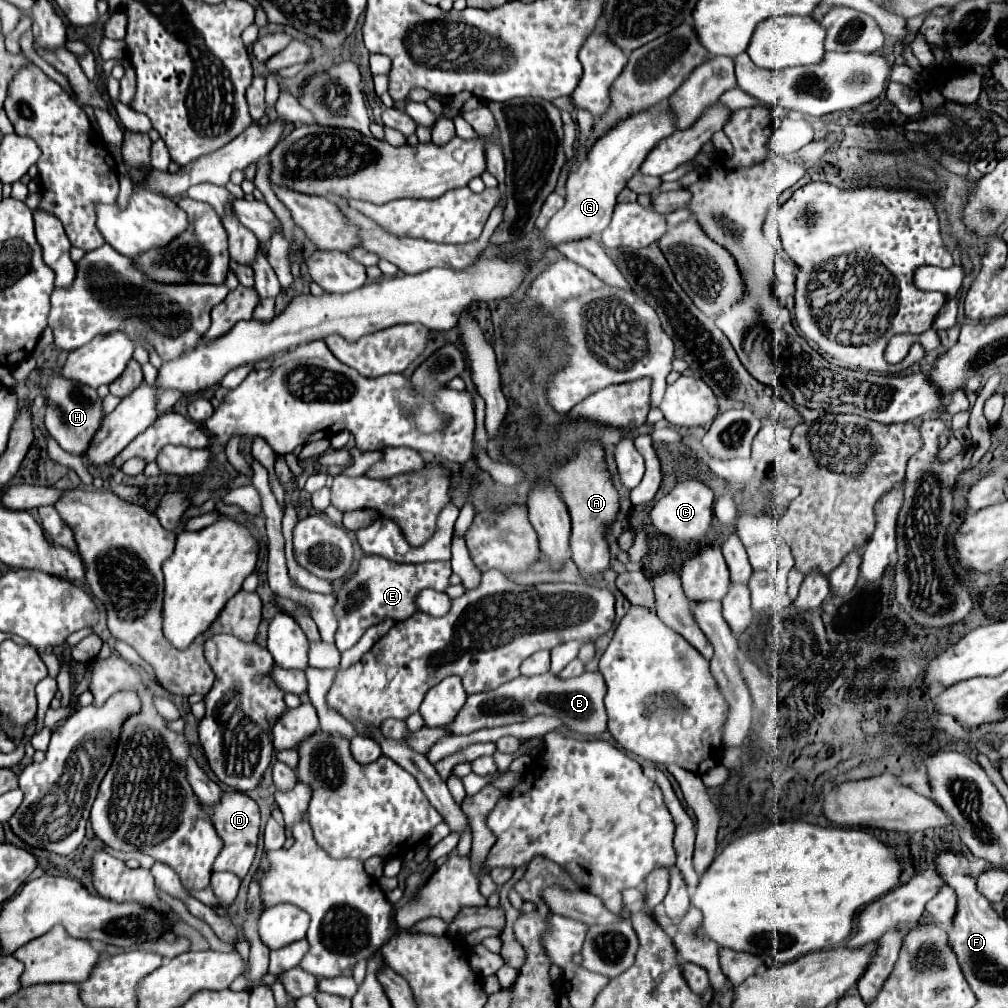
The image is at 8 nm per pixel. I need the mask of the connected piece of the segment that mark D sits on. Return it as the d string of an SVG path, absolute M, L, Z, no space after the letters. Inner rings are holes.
M224 791L224 795L220 797L220 803L212 805L212 807L204 807L218 837L222 839L224 847L220 849L216 861L214 861L214 871L230 871L234 875L238 875L240 879L248 873L254 855L256 855L256 843L258 843L261 816L260 809L256 805L254 799L250 799L246 793L238 793L238 791Z

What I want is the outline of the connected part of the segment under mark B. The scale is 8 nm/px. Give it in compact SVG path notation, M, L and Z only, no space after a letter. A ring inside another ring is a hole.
M586 671L572 679L562 679L552 673L544 673L536 677L520 675L514 681L500 685L496 691L470 695L462 711L448 725L448 731L464 735L484 727L522 723L532 719L534 715L548 715L548 717L558 717L564 723L564 727L568 727L574 733L600 735L606 731L606 723L608 723L608 715L604 709L604 695L606 695L606 683L600 673Z

